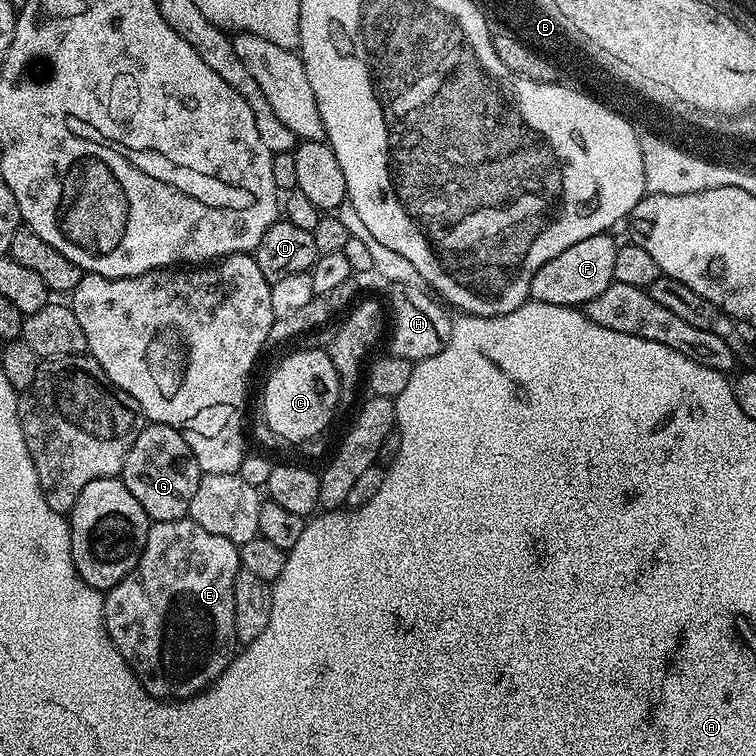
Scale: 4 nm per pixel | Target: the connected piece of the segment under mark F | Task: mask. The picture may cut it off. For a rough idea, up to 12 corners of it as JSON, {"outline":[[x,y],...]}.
{"outline":[[618,240],[574,242],[534,274],[531,299],[574,308],[614,283]]}

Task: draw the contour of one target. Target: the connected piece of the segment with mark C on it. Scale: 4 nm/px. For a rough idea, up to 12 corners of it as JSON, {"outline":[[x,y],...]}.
{"outline":[[327,351],[292,352],[264,384],[264,420],[300,444],[340,398]]}

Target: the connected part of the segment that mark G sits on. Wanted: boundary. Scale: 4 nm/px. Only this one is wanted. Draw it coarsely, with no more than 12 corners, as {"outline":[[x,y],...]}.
{"outline":[[148,422],[122,479],[149,521],[187,517],[201,475],[183,432]]}

